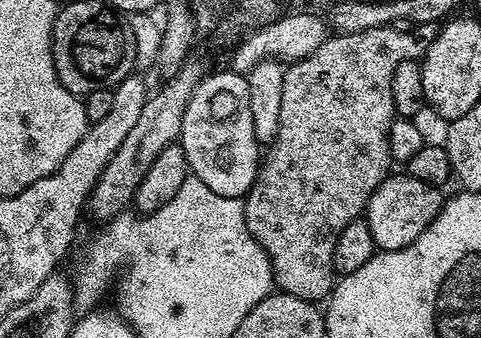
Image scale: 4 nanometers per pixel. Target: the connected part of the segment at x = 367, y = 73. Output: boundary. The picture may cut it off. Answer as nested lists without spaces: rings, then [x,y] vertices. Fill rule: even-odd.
[[[383,25],[382,27],[374,27],[370,31],[336,33],[329,35],[322,43],[322,47],[318,47],[318,51],[306,55],[306,59],[291,62],[285,68],[284,82],[282,83],[282,112],[278,114],[276,138],[267,146],[254,183],[243,198],[246,227],[250,231],[250,235],[254,235],[254,239],[258,239],[262,251],[266,251],[266,255],[272,264],[272,279],[279,292],[289,293],[298,299],[313,303],[323,302],[331,294],[334,284],[332,256],[334,255],[336,234],[339,229],[346,227],[346,223],[357,220],[367,210],[370,195],[374,195],[376,188],[383,183],[385,177],[389,176],[388,165],[393,164],[388,146],[388,136],[392,122],[397,120],[398,114],[394,107],[394,99],[390,95],[390,75],[394,75],[394,67],[398,67],[398,63],[423,58],[424,53],[430,47],[430,43],[436,38],[436,30],[437,26],[434,25],[414,25],[411,27]]]

